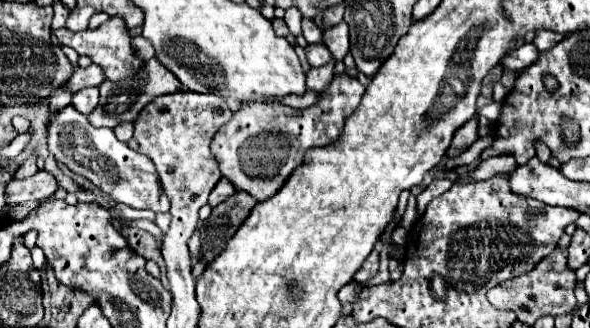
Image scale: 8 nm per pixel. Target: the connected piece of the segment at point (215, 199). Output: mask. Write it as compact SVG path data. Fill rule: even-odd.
M221 178L219 182L217 182L217 186L211 190L211 194L209 194L209 204L215 208L217 204L221 204L221 202L225 202L225 198L229 198L229 194L235 194L235 188L231 186L231 182L227 180L227 178Z

